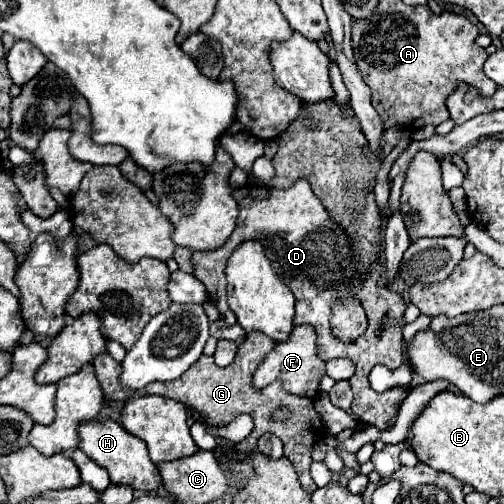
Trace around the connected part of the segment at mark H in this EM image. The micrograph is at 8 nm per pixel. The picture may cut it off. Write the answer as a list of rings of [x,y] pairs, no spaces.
[[[96,418],[80,422],[78,438],[80,438],[78,448],[84,450],[96,464],[100,464],[108,470],[112,484],[128,484],[128,486],[132,486],[136,490],[144,490],[144,492],[152,492],[152,490],[160,488],[162,478],[160,478],[156,464],[148,456],[146,444],[140,438],[128,434],[118,422],[96,420]]]

